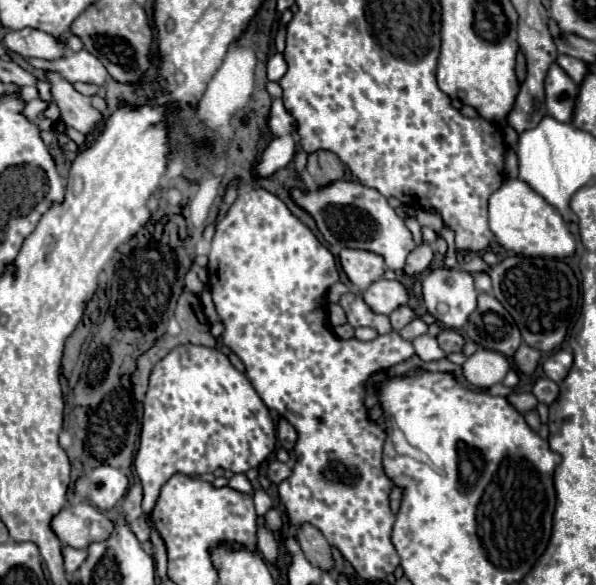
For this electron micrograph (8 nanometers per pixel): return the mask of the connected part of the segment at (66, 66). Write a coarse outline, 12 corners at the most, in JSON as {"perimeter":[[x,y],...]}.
{"perimeter":[[87,50],[59,60],[27,59],[67,82],[101,86],[105,66]]}

